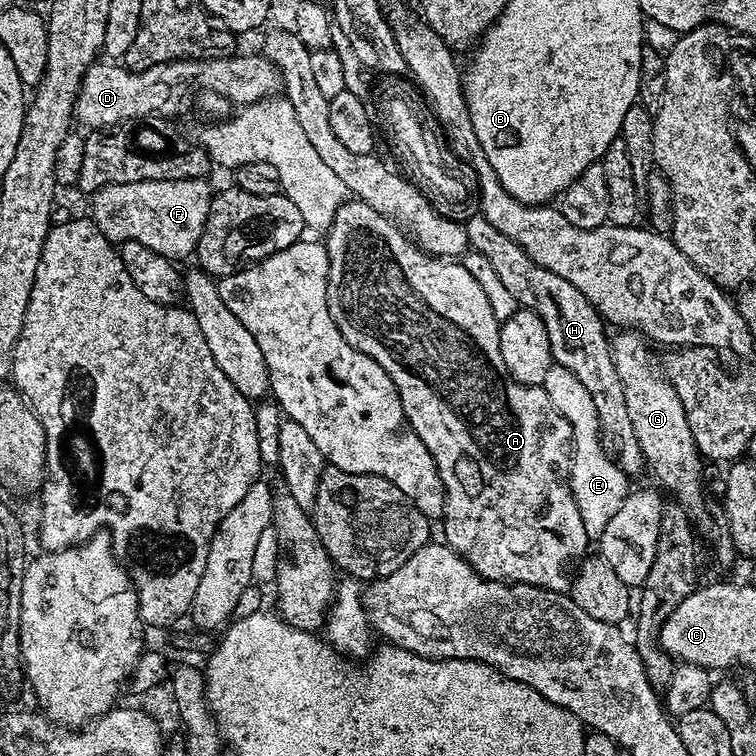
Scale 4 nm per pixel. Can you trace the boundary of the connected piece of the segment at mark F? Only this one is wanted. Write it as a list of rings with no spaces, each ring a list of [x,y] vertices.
[[[201,178],[102,186],[102,190],[91,193],[90,218],[114,246],[133,240],[176,262],[179,261],[179,256],[191,257],[202,238],[214,195],[213,189],[208,189],[208,182]]]

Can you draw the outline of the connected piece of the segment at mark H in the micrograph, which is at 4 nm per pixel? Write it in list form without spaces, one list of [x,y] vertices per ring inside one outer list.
[[[469,215],[463,221],[463,226],[471,251],[488,259],[493,274],[500,279],[501,286],[517,300],[515,303],[542,318],[542,326],[546,326],[546,334],[550,338],[553,361],[570,370],[570,374],[574,374],[574,378],[586,386],[594,402],[594,410],[598,410],[604,449],[627,476],[636,478],[640,471],[645,471],[644,455],[638,446],[638,438],[634,438],[634,426],[630,426],[626,390],[622,390],[622,378],[618,378],[618,370],[614,366],[610,336],[604,333],[606,324],[596,307],[565,278],[538,266],[516,242],[502,234],[482,215]]]

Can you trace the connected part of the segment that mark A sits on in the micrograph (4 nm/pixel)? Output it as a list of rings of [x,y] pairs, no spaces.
[[[352,198],[342,205],[338,214],[334,214],[334,222],[326,229],[326,236],[328,236],[328,240],[326,239],[328,250],[326,302],[330,310],[330,318],[334,318],[342,338],[346,338],[346,342],[350,342],[354,350],[374,358],[374,362],[378,362],[378,366],[382,366],[382,370],[390,374],[390,382],[398,390],[398,398],[402,402],[406,423],[412,427],[414,434],[418,434],[418,438],[422,438],[426,450],[430,450],[444,487],[443,543],[453,548],[478,575],[488,580],[529,584],[546,590],[567,593],[570,588],[570,569],[574,562],[579,561],[589,551],[587,548],[590,544],[586,526],[582,526],[582,514],[578,514],[578,506],[574,502],[574,494],[568,481],[568,475],[572,469],[572,427],[570,422],[566,422],[566,418],[562,418],[554,402],[550,402],[542,386],[520,384],[506,370],[506,362],[502,362],[500,349],[501,321],[498,316],[496,320],[496,312],[492,309],[492,300],[488,297],[487,290],[476,281],[476,276],[470,269],[463,268],[460,262],[449,262],[444,258],[429,256],[389,217],[374,210],[362,200]]]

